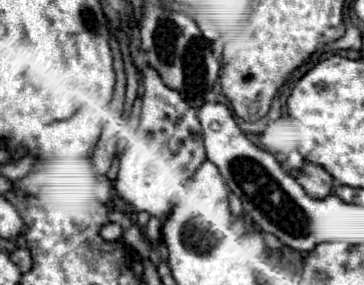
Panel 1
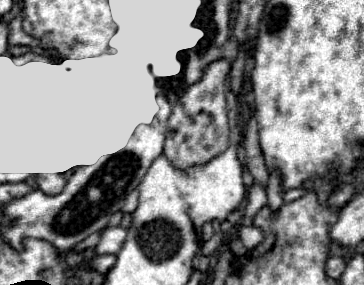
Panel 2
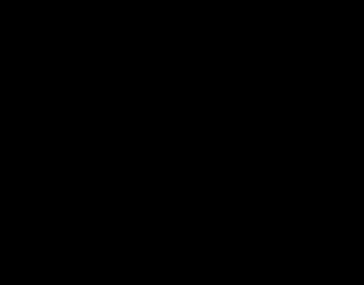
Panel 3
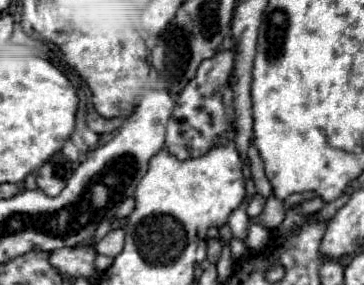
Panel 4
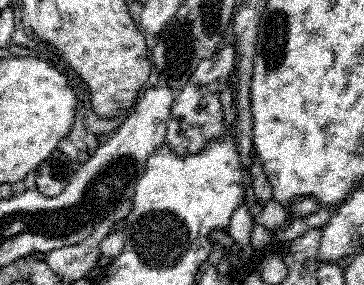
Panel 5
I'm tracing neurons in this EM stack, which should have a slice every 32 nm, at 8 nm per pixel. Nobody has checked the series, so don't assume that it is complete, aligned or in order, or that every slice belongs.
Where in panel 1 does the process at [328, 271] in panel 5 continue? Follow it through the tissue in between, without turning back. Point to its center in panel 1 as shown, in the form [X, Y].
[20, 258]

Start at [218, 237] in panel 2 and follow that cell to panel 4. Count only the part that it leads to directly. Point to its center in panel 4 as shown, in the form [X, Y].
[215, 247]

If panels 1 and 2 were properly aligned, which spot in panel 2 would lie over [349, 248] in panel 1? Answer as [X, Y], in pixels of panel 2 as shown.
[19, 244]

